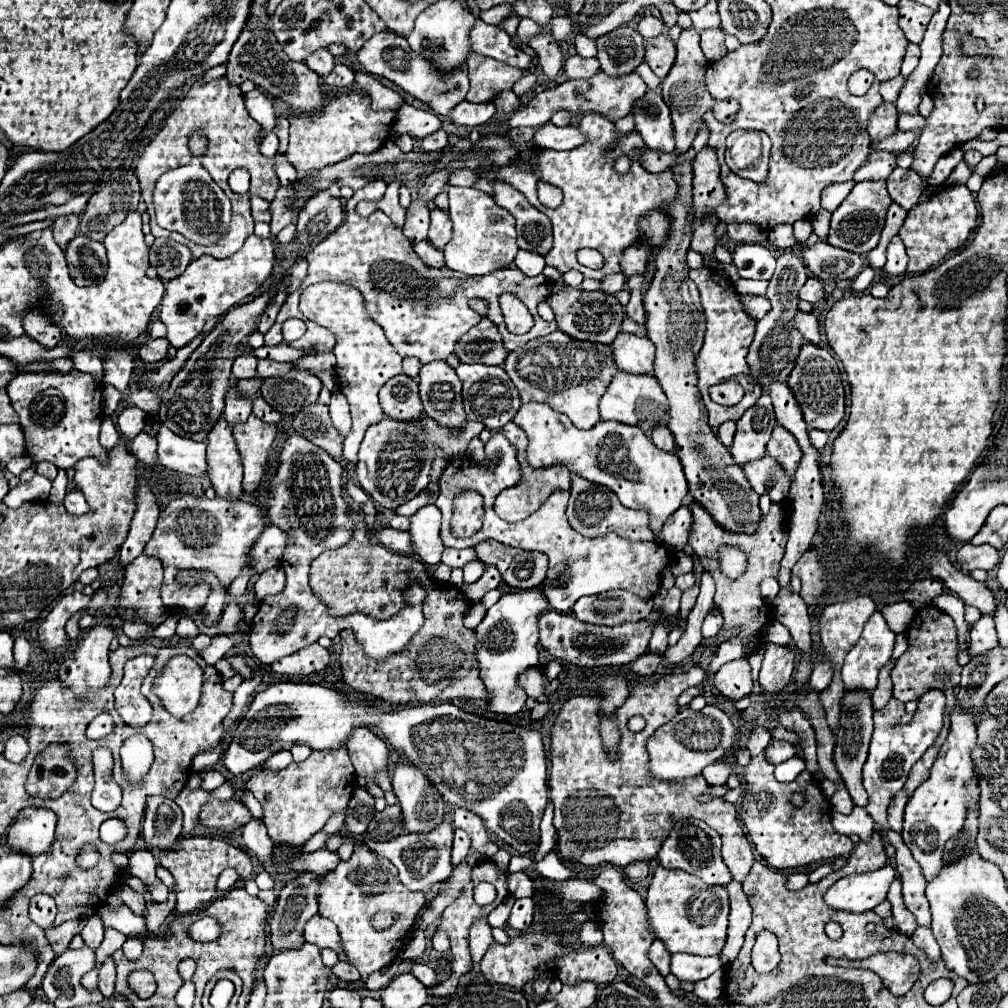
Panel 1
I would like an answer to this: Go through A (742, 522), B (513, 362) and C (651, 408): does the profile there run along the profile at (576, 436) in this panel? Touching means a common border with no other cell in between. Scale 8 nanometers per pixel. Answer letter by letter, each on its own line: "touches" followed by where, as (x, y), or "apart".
A: touches (683, 472)
B: touches (562, 413)
C: touches (627, 424)

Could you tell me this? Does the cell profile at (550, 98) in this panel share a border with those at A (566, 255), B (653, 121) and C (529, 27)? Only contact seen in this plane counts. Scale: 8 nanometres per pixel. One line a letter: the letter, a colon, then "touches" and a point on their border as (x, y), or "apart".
A: touches (598, 114)
B: touches (635, 100)
C: apart

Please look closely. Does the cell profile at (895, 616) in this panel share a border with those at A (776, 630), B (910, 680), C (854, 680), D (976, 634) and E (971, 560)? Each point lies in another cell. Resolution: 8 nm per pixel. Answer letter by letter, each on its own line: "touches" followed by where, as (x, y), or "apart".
A: apart
B: touches (911, 621)
C: touches (886, 622)
D: apart
E: apart

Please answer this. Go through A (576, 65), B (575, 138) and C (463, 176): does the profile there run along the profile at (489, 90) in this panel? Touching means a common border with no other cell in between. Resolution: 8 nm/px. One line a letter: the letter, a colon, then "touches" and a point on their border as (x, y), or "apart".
A: apart
B: apart
C: apart

